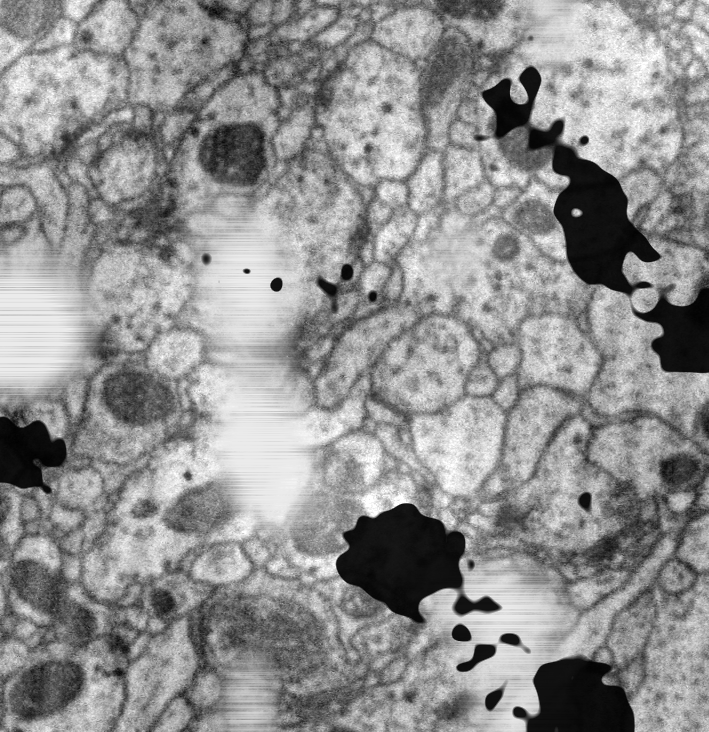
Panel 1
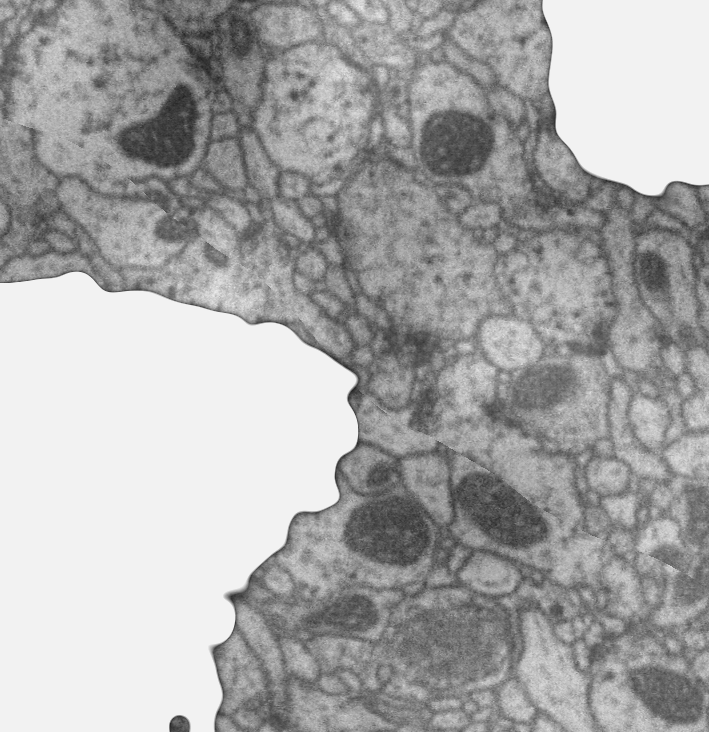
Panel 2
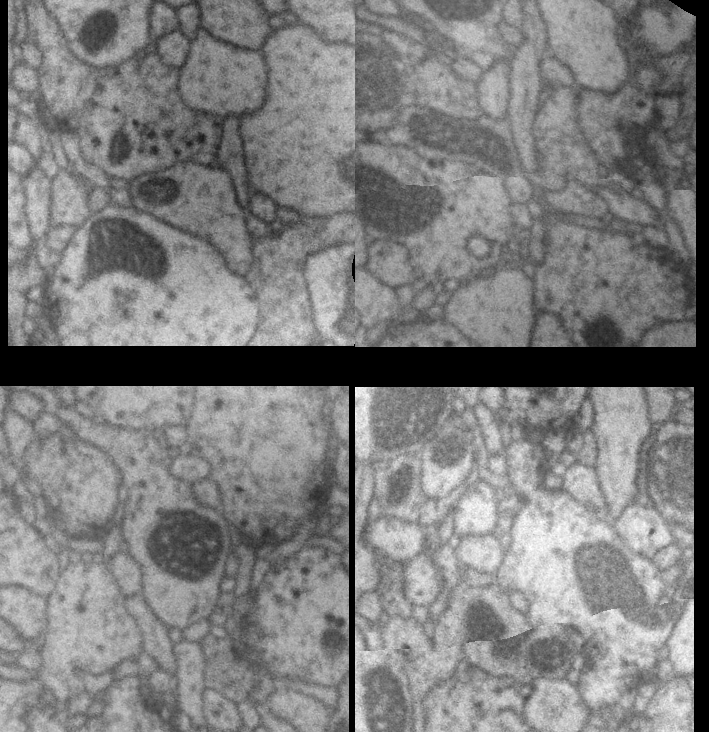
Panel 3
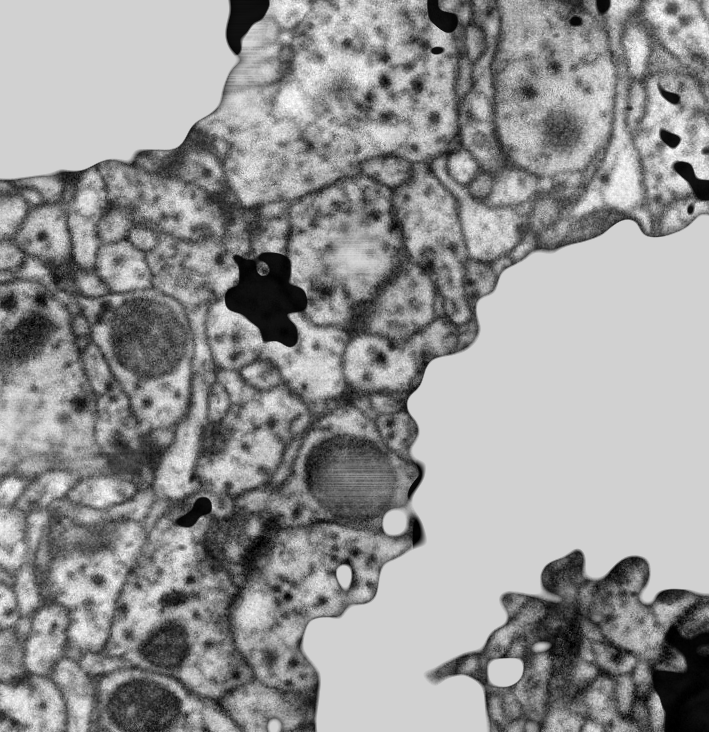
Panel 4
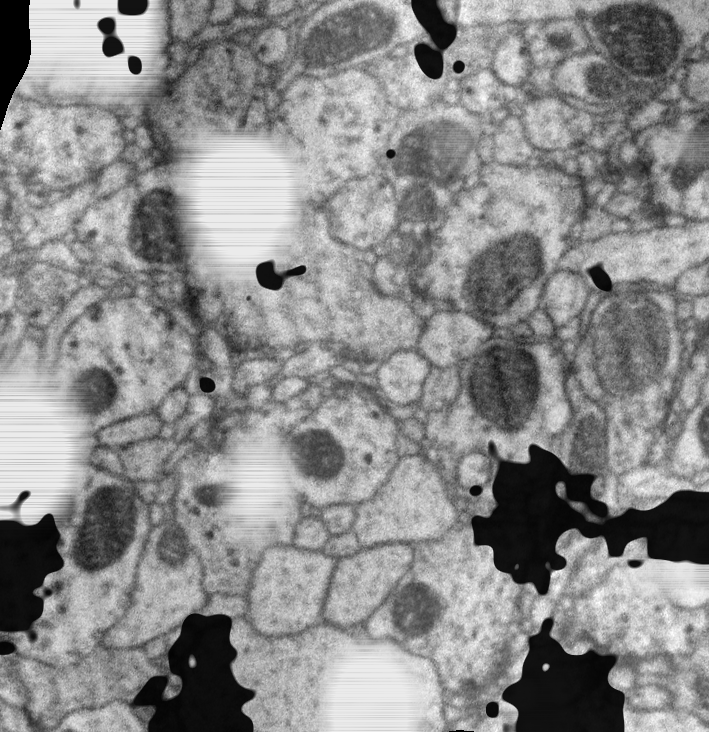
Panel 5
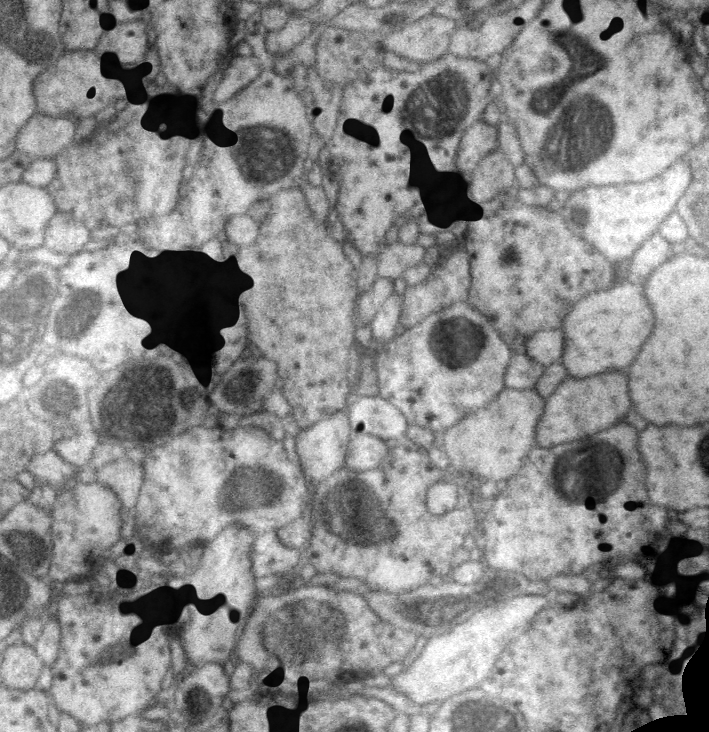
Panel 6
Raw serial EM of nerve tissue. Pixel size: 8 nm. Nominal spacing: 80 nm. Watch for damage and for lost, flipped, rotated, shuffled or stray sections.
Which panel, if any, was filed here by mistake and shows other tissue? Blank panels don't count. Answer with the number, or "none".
4

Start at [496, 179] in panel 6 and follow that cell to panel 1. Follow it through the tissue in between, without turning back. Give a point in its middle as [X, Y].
[463, 169]

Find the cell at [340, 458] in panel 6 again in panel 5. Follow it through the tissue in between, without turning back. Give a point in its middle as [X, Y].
[451, 337]

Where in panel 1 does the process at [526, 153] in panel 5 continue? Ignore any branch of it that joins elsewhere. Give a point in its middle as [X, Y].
[79, 489]

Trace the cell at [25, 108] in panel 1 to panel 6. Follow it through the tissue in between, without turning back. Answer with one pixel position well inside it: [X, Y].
[81, 83]

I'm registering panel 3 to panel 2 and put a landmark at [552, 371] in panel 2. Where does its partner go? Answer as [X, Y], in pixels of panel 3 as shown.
[516, 662]

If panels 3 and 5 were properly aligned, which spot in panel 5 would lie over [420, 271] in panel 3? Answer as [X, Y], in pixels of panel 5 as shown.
[440, 415]

